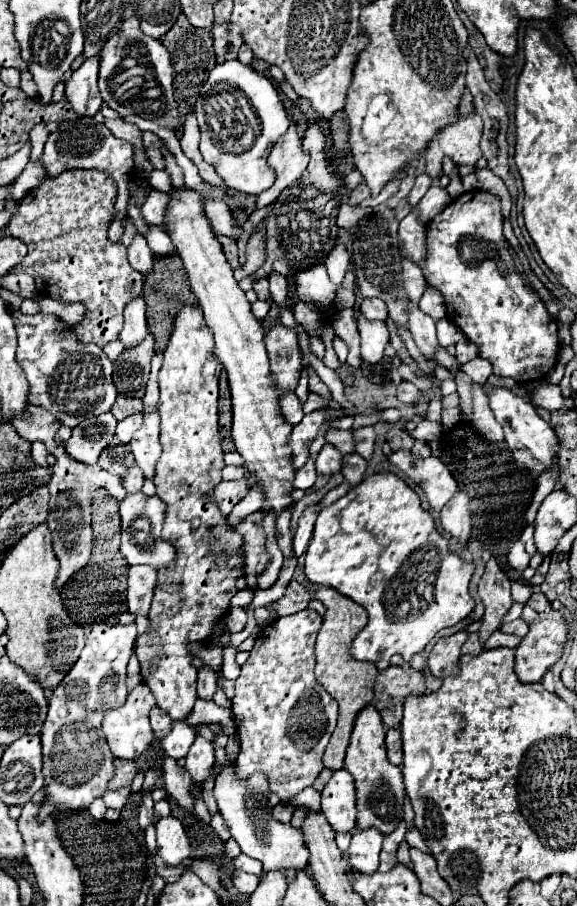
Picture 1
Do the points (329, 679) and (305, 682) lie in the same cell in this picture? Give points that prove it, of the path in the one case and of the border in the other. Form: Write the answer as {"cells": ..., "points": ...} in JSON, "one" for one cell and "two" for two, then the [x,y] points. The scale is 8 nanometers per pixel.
{"cells":"two","points":[[323,616],[323,625],[318,633],[315,646],[315,676],[318,683],[330,693],[339,705],[337,725],[324,751],[323,760]]}

